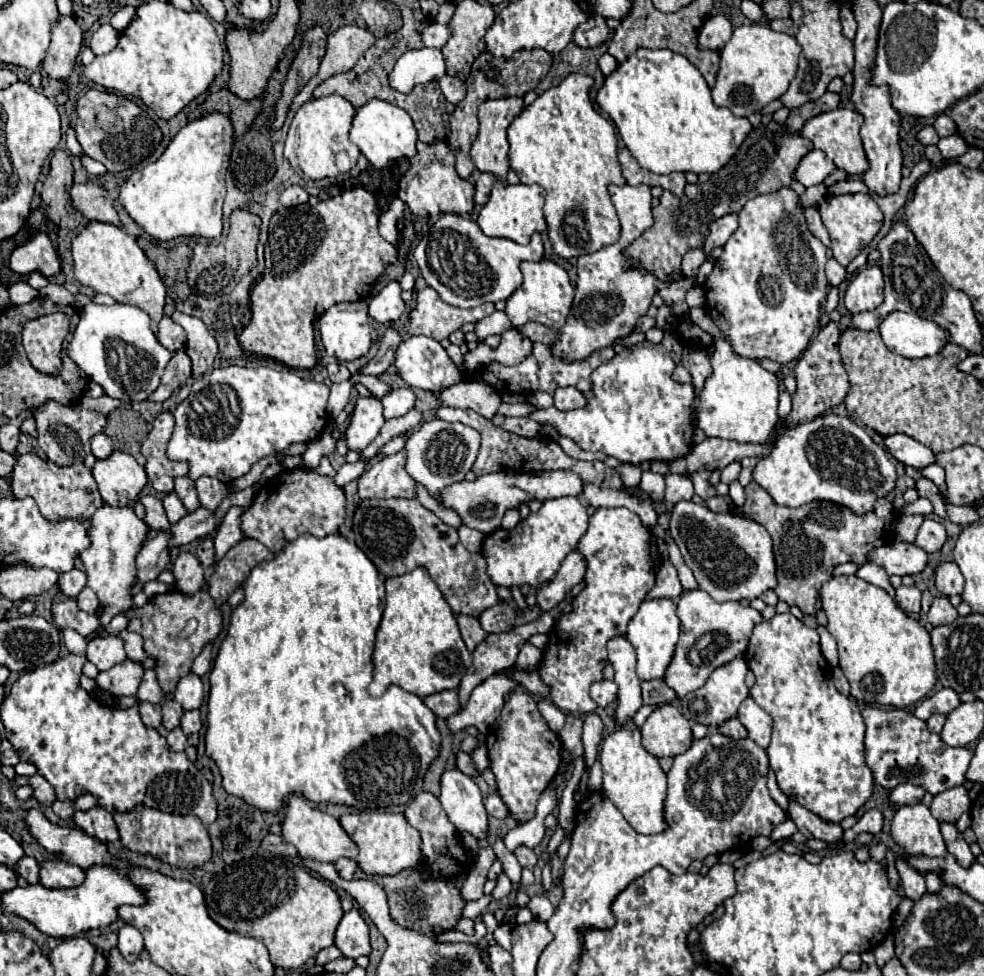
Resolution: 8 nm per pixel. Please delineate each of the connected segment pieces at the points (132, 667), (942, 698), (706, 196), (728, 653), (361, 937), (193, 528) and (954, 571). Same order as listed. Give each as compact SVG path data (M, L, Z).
M127 659L123 663L111 667L109 671L99 673L95 681L97 681L99 689L109 691L113 697L123 697L123 695L135 697L141 677L143 677L141 663L133 663Z
M941 689L941 691L937 691L935 695L927 697L923 703L917 705L915 717L927 721L927 719L929 719L931 715L935 715L935 713L947 715L947 713L951 713L959 703L961 703L961 701L959 701L959 695L957 695L953 689Z
M775 121L755 127L733 159L713 173L709 181L689 185L681 197L673 195L671 191L663 191L659 207L653 209L653 227L647 229L625 253L639 259L641 267L649 269L657 277L669 277L671 273L677 273L683 255L693 247L703 247L705 237L709 235L709 225L713 221L729 213L739 213L743 205L757 195L791 185L799 161L811 147L811 141L801 135L789 135L785 127Z
M685 591L677 603L677 615L681 619L681 637L675 647L675 655L665 671L665 683L683 699L687 693L705 685L707 677L719 665L741 657L747 649L751 631L763 621L761 613L745 607L737 601L717 603L705 591Z
M353 907L347 911L337 927L335 933L335 945L345 957L359 957L359 955L369 955L369 927L361 913Z
M239 491L239 493L233 493L233 495L223 497L221 503L219 503L219 507L215 511L205 509L205 507L199 507L197 511L185 515L179 523L171 525L173 537L171 537L171 543L169 545L171 547L179 547L179 545L187 545L187 543L191 543L195 539L201 539L203 535L205 537L207 535L213 535L213 531L217 529L217 525L223 521L225 513L229 511L229 507L233 507L233 505L247 507L249 505L249 501L245 501L245 499L249 499L247 493L249 491Z
M939 563L935 571L935 585L945 597L963 593L963 575L955 563Z

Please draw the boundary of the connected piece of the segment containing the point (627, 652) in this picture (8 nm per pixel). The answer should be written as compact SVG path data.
M615 637L607 643L607 653L615 669L615 683L619 685L617 691L619 707L615 715L619 723L625 723L643 705L641 687L639 687L641 681L635 673L635 647L625 637Z

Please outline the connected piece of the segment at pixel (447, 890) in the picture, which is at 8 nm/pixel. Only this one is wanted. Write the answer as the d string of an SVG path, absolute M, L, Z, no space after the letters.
M337 859L335 863L335 869L339 873L341 879L371 879L371 881L377 881L377 885L381 885L387 893L387 899L389 899L389 911L391 911L391 917L403 925L403 927L409 927L409 929L415 929L415 931L421 931L421 933L427 933L429 937L435 937L443 931L449 931L449 929L455 929L459 917L461 917L461 909L465 905L465 901L461 899L459 895L459 889L451 883L451 881L435 881L435 879L429 879L421 869L413 867L413 869L405 869L401 871L399 875L367 875L363 873L353 859Z

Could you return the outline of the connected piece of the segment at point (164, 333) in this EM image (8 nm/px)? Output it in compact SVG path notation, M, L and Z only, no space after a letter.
M167 315L161 319L159 323L159 343L169 349L169 351L179 351L179 349L185 349L185 343L187 343L187 335L183 331L181 325L173 323Z

